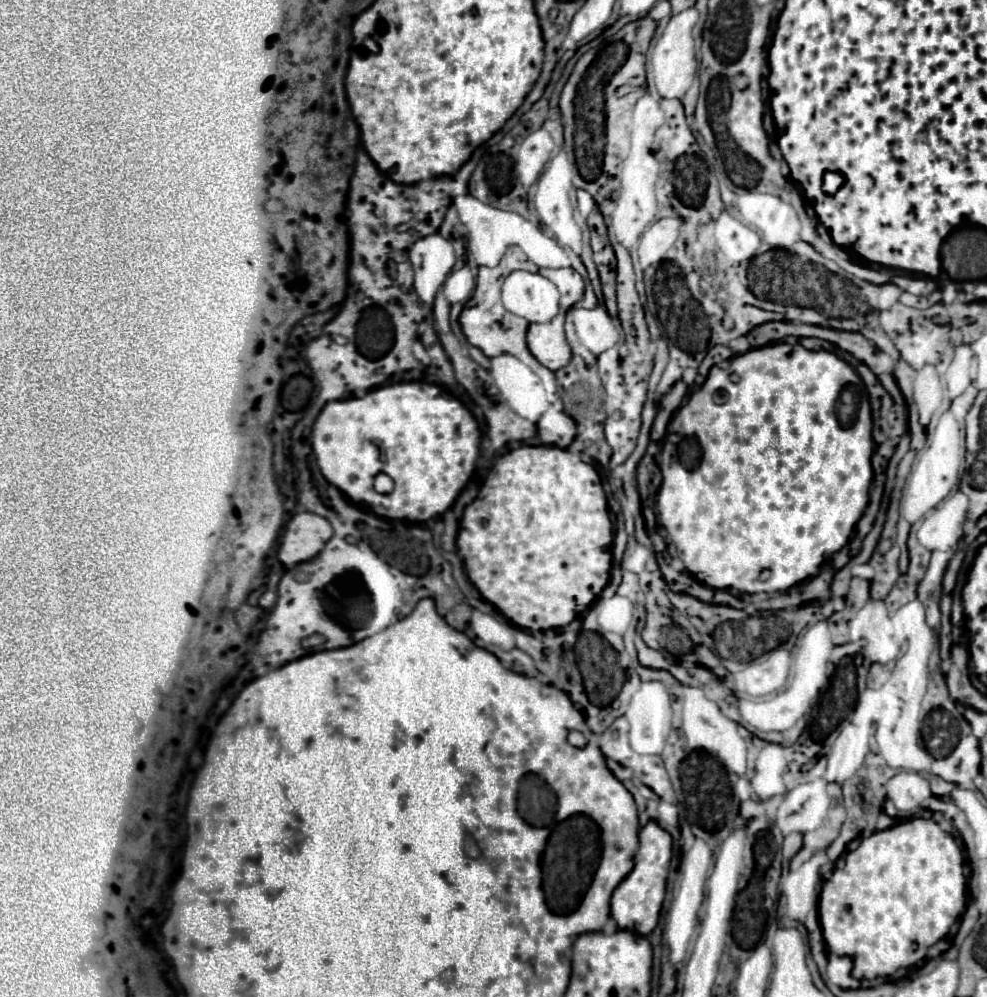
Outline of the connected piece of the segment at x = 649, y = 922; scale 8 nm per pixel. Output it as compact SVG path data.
M649 821L639 831L639 851L635 855L635 867L619 883L619 887L613 891L611 897L611 917L615 919L619 929L643 937L647 937L655 929L665 899L665 879L667 879L669 861L671 861L671 835L663 831L655 821Z

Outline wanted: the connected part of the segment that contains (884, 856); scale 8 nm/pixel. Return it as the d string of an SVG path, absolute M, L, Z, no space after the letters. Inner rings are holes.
M913 819L887 831L873 833L847 855L845 867L835 869L820 892L819 921L829 951L853 959L855 979L889 979L899 969L907 969L923 961L929 947L947 937L963 909L965 875L961 849L949 833L939 829L935 821Z

